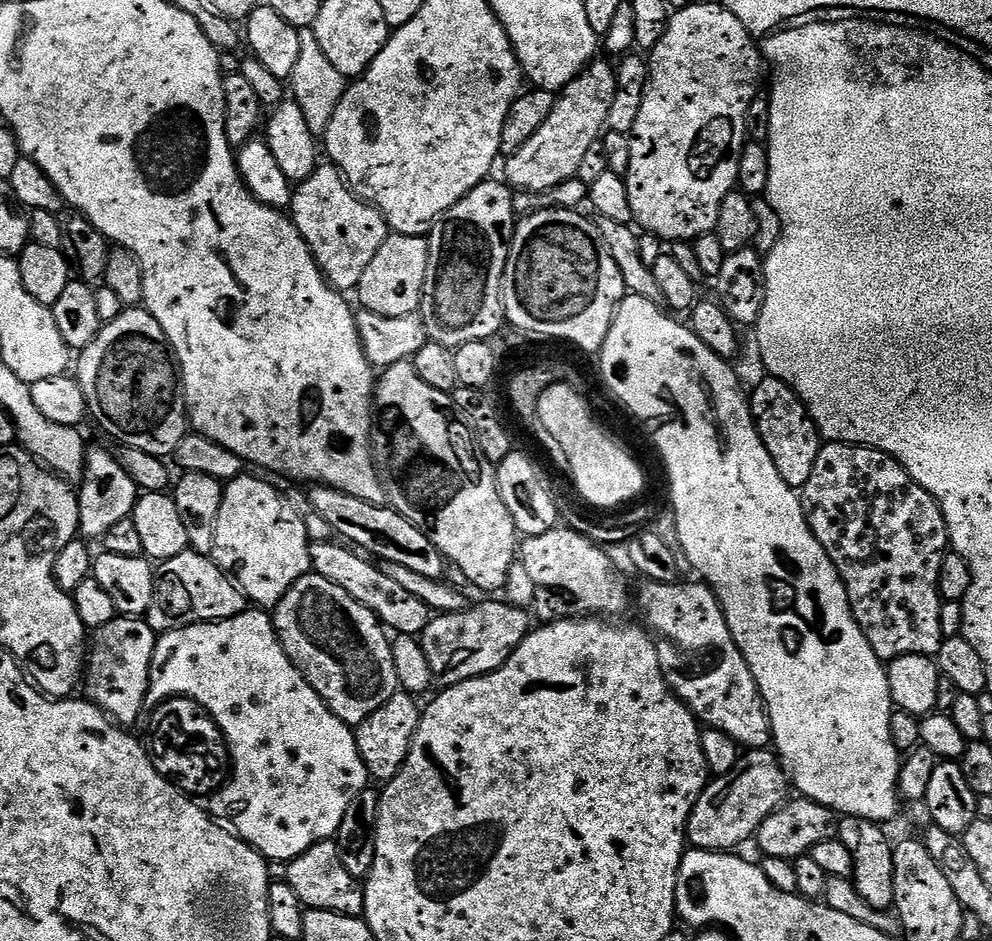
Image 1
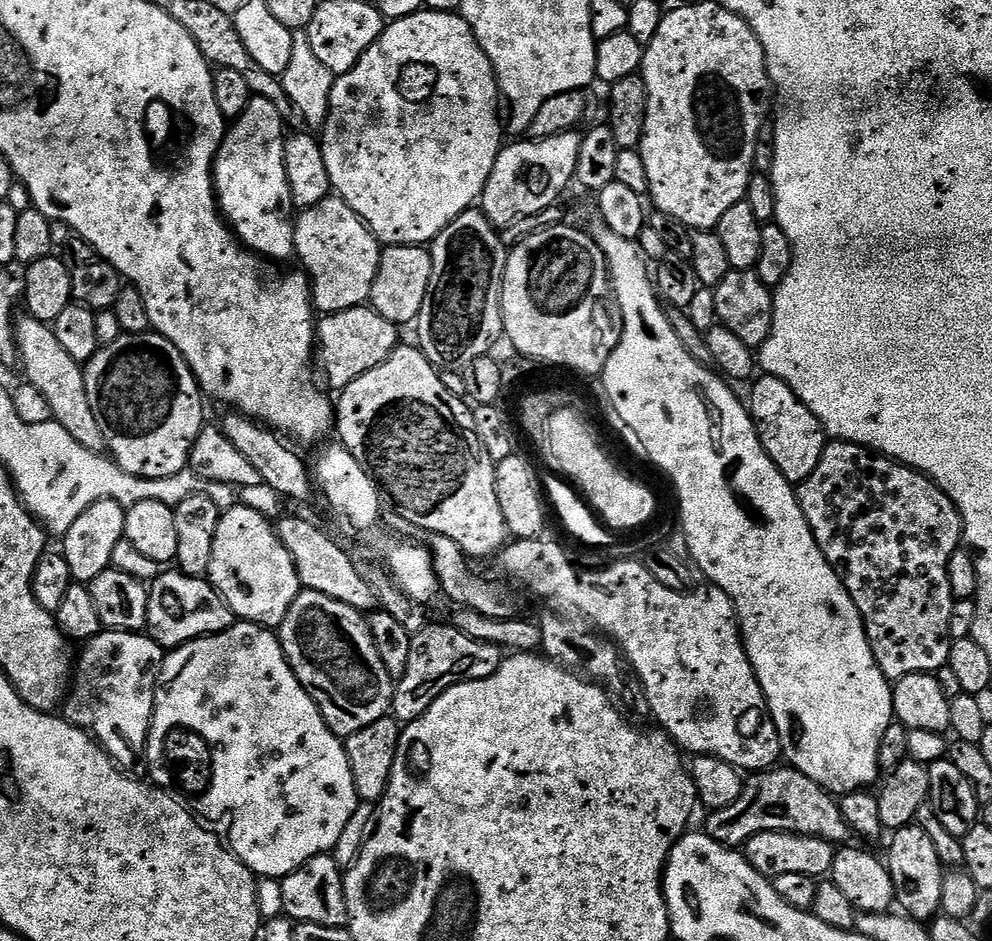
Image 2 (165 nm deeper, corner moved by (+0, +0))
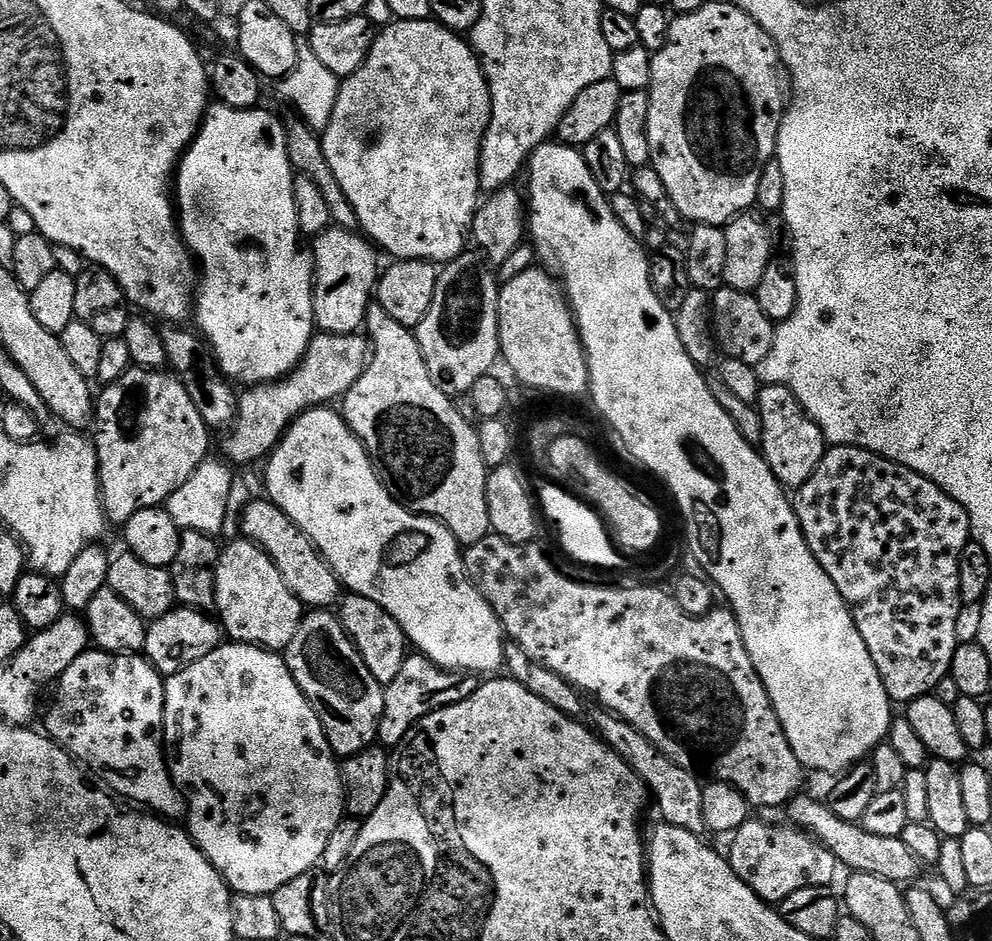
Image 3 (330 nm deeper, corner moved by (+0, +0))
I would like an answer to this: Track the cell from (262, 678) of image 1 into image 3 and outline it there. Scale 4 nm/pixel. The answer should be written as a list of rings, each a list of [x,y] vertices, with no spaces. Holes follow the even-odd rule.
[[[221,643],[206,658],[198,658],[190,666],[183,668],[178,674],[167,677],[164,682],[164,754],[168,758],[168,769],[173,782],[179,786],[188,802],[186,813],[186,831],[193,842],[200,847],[202,854],[222,874],[233,893],[241,896],[266,895],[286,886],[298,874],[306,874],[311,868],[323,861],[326,842],[330,842],[330,834],[345,819],[344,778],[338,757],[333,752],[330,742],[324,733],[318,714],[312,709],[312,703],[302,694],[298,682],[288,669],[283,655],[266,648],[257,648],[255,644]]]

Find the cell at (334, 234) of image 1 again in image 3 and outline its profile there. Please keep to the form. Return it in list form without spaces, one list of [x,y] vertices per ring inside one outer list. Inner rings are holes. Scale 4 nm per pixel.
[[[329,226],[325,232],[315,237],[310,255],[314,261],[314,318],[316,328],[321,332],[330,332],[334,336],[351,336],[365,327],[368,318],[368,306],[373,303],[374,289],[378,279],[376,268],[377,249],[359,231]]]

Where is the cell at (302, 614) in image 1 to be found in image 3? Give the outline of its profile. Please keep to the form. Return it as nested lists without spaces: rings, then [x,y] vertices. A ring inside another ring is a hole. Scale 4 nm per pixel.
[[[309,611],[282,655],[294,682],[298,682],[302,694],[318,714],[337,757],[353,756],[377,743],[385,685],[378,683],[374,674],[366,670],[366,662],[362,662],[351,638],[331,611]]]

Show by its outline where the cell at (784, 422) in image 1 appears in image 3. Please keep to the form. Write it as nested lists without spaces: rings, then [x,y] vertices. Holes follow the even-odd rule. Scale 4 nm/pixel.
[[[765,384],[761,387],[760,396],[754,405],[761,418],[761,440],[758,445],[764,461],[770,466],[774,478],[788,490],[801,488],[818,470],[826,451],[826,441],[822,430],[804,411],[804,405],[794,398],[790,389],[777,384]]]

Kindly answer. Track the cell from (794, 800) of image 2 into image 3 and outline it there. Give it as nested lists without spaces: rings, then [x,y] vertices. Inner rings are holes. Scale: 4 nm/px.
[[[797,794],[788,801],[787,819],[795,827],[822,841],[823,845],[836,856],[837,861],[843,867],[844,865],[848,867],[849,871],[877,874],[888,881],[908,884],[912,882],[910,880],[915,878],[919,870],[922,870],[920,861],[914,858],[899,837],[887,838],[870,834],[857,823],[838,818],[823,801],[818,802],[814,797],[804,795]]]

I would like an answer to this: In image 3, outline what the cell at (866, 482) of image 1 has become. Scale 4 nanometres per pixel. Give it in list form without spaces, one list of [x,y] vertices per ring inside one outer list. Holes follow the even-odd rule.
[[[837,444],[825,451],[822,462],[818,462],[818,470],[810,474],[810,478],[801,488],[795,489],[794,507],[808,548],[822,566],[822,570],[830,574],[830,582],[838,586],[838,594],[842,594],[842,598],[852,610],[852,617],[858,626],[858,634],[862,634],[862,642],[866,642],[866,650],[870,650],[870,658],[882,678],[882,686],[889,700],[893,705],[907,706],[918,698],[935,693],[938,682],[942,682],[942,678],[946,678],[952,671],[952,659],[958,643],[956,626],[962,607],[958,590],[958,562],[962,558],[962,550],[970,543],[972,530],[963,506],[944,493],[933,480],[927,480],[922,474],[906,466],[895,464],[893,460],[882,458],[878,454],[866,451],[865,448],[851,448],[845,444]]]

